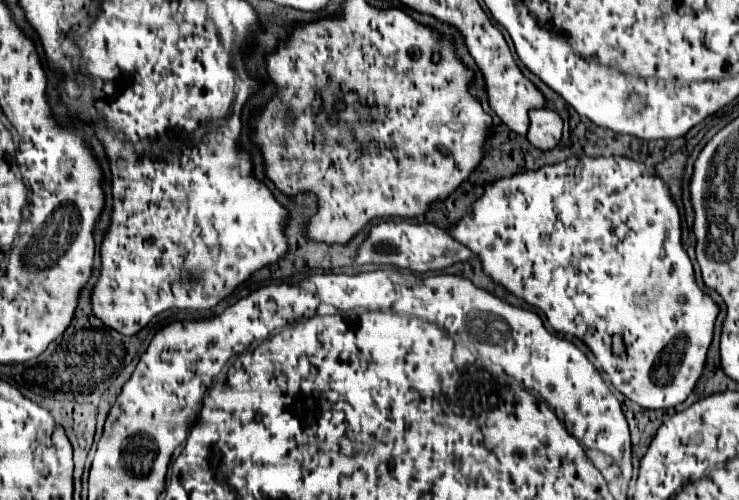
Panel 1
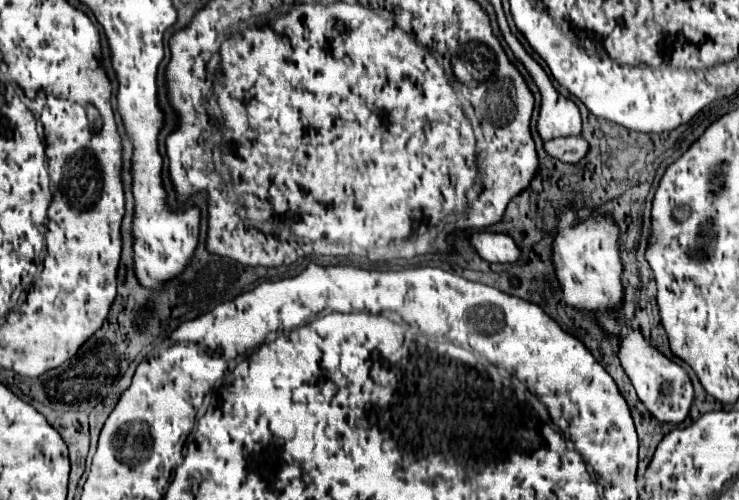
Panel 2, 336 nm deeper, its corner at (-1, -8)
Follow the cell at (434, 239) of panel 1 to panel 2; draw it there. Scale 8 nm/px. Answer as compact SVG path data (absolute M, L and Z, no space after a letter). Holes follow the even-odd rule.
M476 232L472 234L472 246L488 262L516 262L522 254L520 246L508 234Z

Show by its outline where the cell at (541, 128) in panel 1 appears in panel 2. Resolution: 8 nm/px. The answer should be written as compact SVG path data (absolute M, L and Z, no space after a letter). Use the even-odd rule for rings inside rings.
M570 136L570 138L554 138L544 142L544 150L568 164L576 164L578 160L582 160L588 152L588 142L582 136Z

